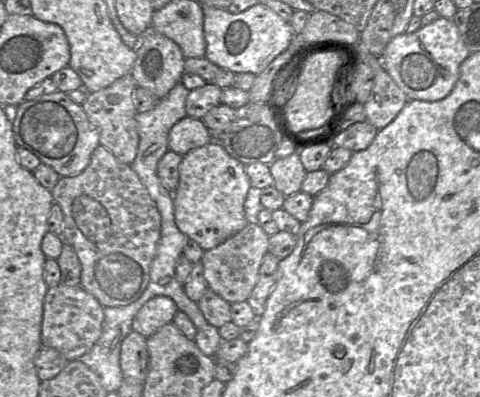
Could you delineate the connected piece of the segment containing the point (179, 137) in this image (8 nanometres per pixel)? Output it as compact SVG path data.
M188 115L171 128L168 136L169 150L182 156L210 142L210 131L203 120Z

